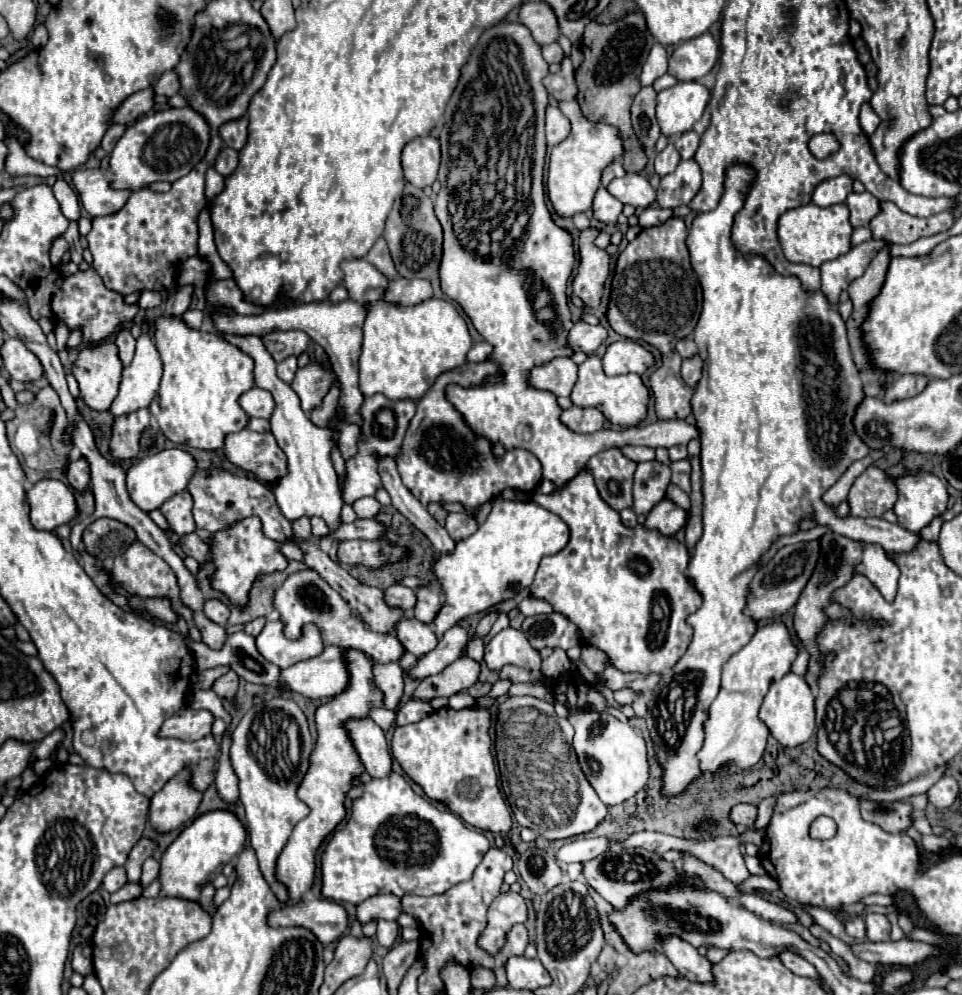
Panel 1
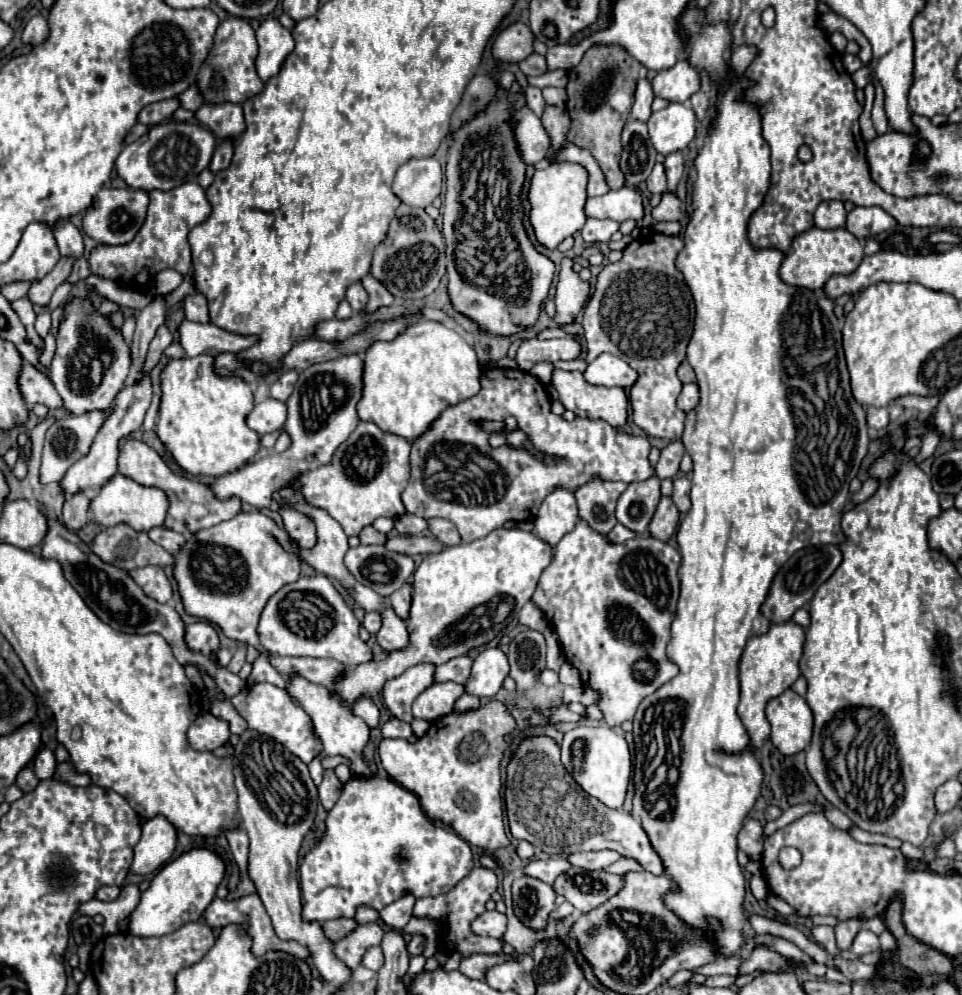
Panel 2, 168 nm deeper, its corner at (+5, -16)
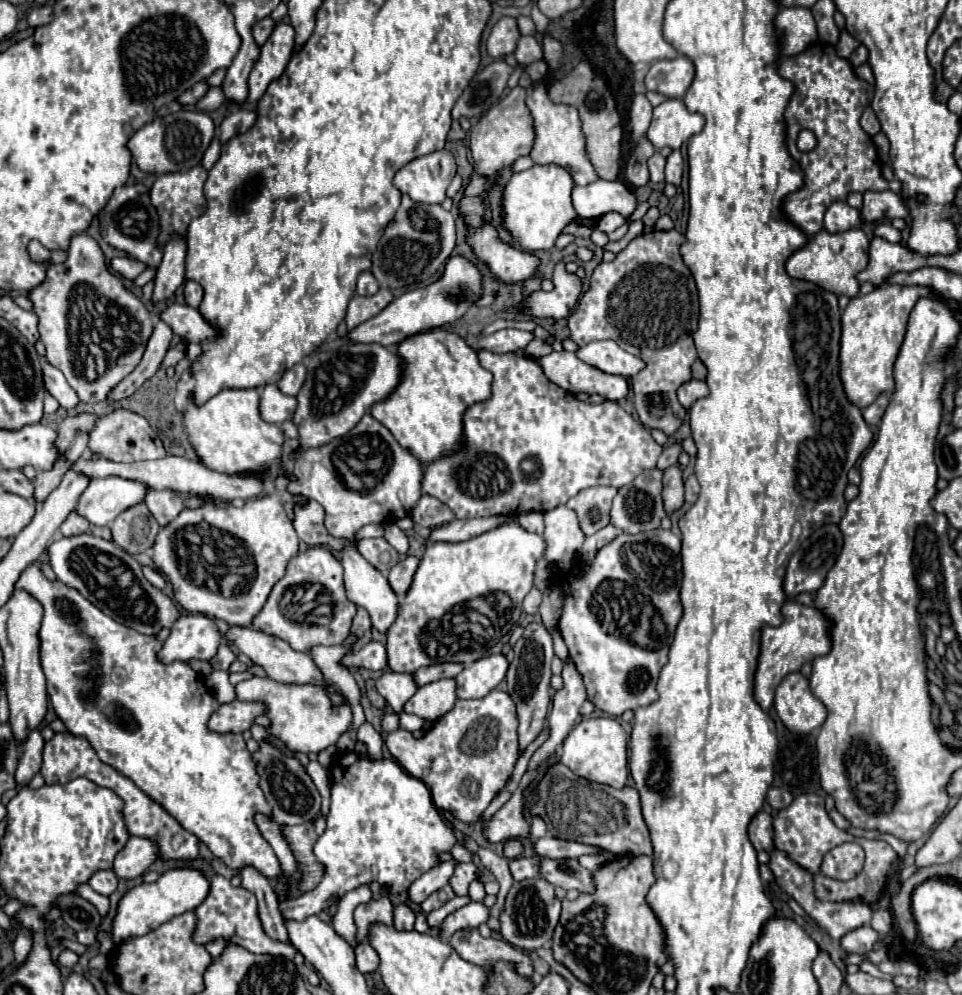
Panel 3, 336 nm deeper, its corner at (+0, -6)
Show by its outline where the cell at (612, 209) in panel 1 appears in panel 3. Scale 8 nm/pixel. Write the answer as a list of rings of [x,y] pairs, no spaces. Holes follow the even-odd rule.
[[[609,212],[609,214],[605,214],[605,216],[599,218],[597,230],[609,234],[609,232],[613,232],[615,228],[619,228],[621,224],[625,224],[625,218],[623,218],[621,214],[617,214],[617,212]]]

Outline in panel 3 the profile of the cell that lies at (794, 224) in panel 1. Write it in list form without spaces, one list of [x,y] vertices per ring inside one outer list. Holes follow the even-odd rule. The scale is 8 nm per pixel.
[[[825,228],[817,232],[813,238],[807,240],[807,244],[799,250],[795,250],[787,260],[787,274],[791,278],[801,278],[815,282],[817,286],[833,292],[833,294],[845,294],[849,298],[857,296],[859,282],[855,278],[857,272],[861,272],[867,266],[867,250],[869,250],[869,238],[861,228],[851,228],[845,232],[827,232]]]

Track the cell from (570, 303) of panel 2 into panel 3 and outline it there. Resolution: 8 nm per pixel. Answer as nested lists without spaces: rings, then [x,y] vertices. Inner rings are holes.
[[[561,260],[557,262],[553,272],[553,284],[555,284],[553,292],[539,290],[523,300],[521,306],[525,314],[537,316],[537,318],[555,318],[555,320],[567,318],[571,314],[583,290],[581,278],[573,272],[567,272],[565,262]]]

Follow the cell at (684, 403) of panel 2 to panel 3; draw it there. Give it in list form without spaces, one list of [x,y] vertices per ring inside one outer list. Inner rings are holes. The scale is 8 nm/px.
[[[689,380],[689,382],[685,382],[685,384],[679,388],[679,392],[677,392],[679,402],[681,402],[685,408],[691,408],[695,400],[699,400],[699,398],[703,398],[703,396],[707,396],[707,394],[709,394],[709,390],[707,390],[707,384],[705,384],[703,380]]]

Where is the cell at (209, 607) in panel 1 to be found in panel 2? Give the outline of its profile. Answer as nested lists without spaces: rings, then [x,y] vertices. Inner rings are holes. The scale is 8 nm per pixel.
[[[196,622],[186,626],[186,646],[200,654],[212,654],[218,650],[218,634],[210,622]]]

